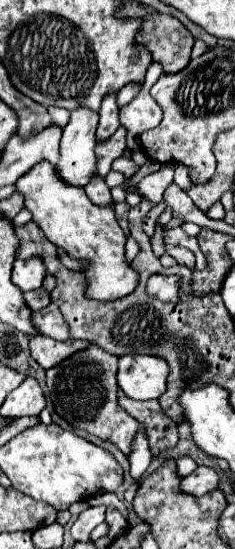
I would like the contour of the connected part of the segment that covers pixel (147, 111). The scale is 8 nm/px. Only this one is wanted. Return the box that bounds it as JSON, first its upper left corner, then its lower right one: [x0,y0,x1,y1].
[119,63,163,165]

